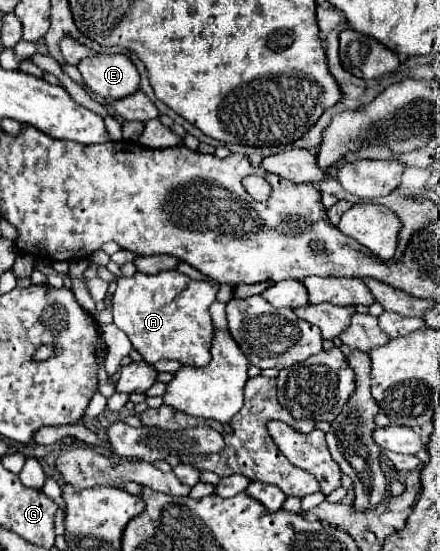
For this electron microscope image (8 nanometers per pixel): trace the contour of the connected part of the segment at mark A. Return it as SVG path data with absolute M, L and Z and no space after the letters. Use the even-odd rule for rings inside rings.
M178 270L150 276L136 272L130 278L118 278L112 302L114 324L130 338L132 346L148 364L158 360L178 360L188 366L206 366L212 360L210 342L214 334L208 306L216 300L216 292L216 282L198 282Z

